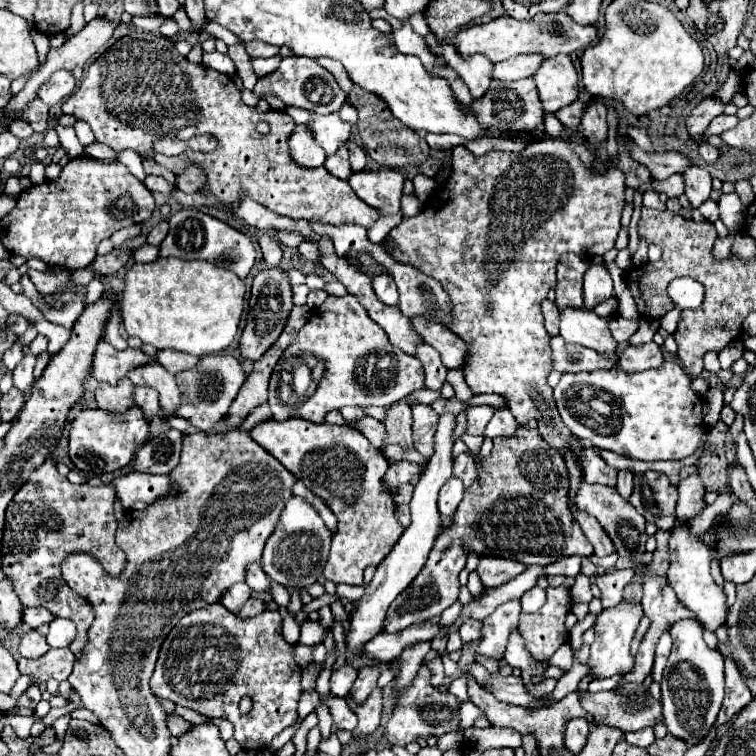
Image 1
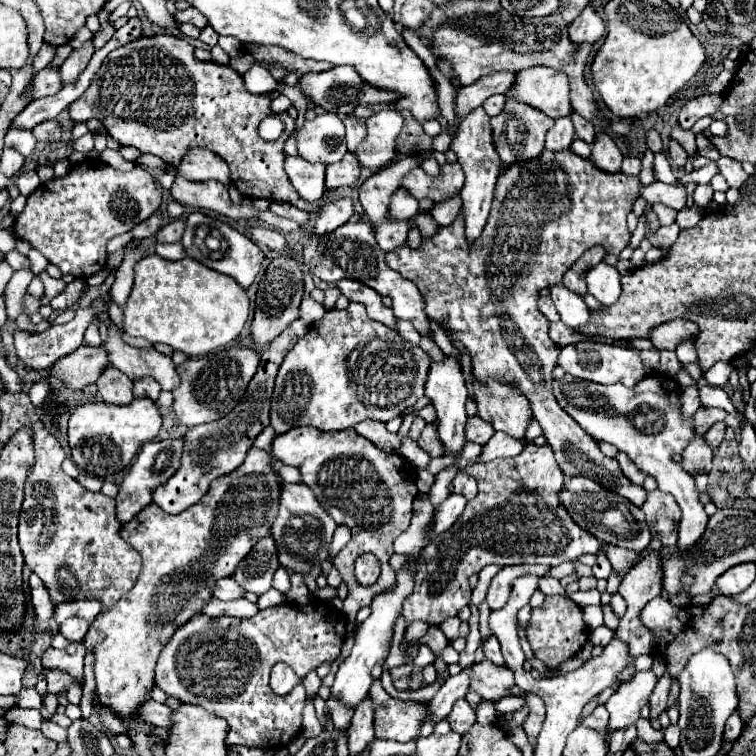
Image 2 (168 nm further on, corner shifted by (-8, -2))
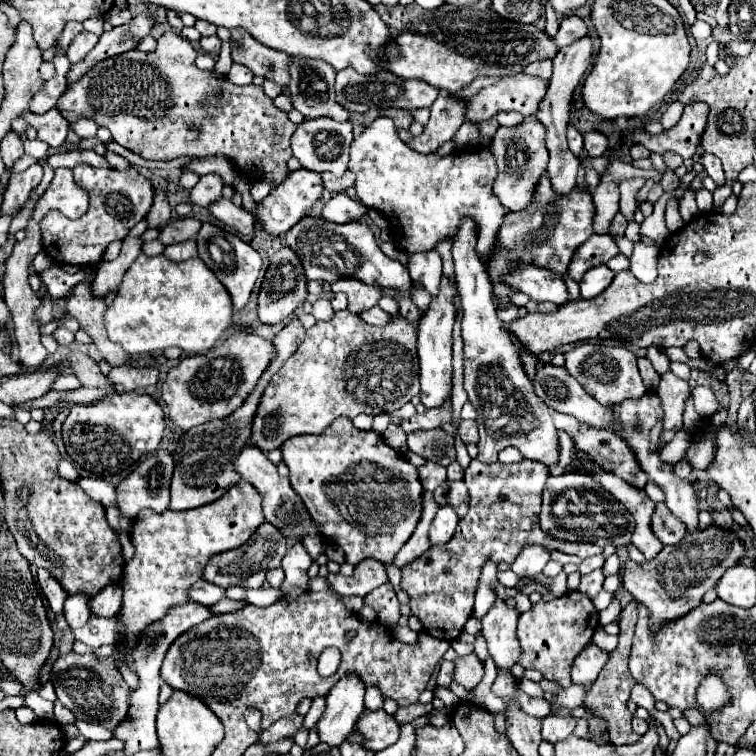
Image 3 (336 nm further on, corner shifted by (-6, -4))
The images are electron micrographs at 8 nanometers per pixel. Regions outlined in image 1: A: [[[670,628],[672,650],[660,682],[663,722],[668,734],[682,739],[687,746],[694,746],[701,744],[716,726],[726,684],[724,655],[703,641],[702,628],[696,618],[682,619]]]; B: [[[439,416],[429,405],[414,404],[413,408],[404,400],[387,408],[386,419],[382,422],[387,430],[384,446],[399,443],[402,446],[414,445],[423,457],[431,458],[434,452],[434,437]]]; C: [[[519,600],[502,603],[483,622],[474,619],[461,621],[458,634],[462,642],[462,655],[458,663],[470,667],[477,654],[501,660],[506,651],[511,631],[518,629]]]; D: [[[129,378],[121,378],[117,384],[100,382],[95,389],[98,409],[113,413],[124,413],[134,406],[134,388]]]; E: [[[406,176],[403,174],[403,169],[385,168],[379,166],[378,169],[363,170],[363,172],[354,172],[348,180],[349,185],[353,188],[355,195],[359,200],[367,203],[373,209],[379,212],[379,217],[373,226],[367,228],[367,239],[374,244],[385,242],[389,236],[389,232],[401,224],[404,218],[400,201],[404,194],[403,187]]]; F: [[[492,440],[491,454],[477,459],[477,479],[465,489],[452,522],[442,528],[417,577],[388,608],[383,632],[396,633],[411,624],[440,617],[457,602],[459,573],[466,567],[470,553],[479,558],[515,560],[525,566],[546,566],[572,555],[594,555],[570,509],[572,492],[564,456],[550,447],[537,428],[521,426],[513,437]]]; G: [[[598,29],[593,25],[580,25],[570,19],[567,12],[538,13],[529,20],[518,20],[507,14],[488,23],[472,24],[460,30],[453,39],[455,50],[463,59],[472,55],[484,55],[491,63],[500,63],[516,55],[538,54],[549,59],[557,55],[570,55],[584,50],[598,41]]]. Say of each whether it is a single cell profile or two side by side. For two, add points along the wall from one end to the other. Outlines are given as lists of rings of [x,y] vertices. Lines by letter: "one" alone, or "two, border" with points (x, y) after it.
A: one
B: two, border (412, 408), (411, 438), (413, 443)
C: two, border (482, 622), (479, 637), (462, 646)
D: one
E: one
F: one
G: one

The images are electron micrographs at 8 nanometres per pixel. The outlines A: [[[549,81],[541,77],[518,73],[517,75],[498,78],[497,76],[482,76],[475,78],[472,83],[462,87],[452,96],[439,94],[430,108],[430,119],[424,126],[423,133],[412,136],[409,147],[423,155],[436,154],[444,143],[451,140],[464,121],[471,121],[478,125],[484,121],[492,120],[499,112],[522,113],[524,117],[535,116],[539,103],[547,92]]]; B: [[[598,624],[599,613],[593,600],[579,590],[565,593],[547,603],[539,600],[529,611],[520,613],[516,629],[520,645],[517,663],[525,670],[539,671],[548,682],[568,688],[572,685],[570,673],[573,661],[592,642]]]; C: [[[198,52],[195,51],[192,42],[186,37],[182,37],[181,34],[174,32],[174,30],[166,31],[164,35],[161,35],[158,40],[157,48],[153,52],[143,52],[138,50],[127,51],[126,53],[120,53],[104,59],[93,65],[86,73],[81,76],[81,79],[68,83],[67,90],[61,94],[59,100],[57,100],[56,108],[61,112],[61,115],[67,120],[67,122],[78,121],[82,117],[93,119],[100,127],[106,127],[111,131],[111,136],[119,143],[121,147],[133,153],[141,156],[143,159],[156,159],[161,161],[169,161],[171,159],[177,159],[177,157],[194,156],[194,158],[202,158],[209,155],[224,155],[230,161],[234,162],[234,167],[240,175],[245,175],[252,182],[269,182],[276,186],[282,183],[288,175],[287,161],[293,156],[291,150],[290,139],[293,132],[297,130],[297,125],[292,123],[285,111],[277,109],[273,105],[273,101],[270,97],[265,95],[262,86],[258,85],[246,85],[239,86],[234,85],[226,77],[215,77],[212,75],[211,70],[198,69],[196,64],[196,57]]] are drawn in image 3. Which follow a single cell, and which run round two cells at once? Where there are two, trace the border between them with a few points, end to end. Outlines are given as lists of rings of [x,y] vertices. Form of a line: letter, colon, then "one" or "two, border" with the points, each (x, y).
A: two, border (453, 95), (464, 104), (464, 117), (466, 119)
B: one
C: one

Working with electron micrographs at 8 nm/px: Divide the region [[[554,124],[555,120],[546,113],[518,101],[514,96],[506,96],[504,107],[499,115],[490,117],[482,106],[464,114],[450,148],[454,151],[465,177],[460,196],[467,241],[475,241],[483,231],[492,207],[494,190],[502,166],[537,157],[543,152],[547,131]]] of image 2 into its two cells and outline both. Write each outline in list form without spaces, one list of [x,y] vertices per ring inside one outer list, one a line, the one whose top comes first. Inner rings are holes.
[[[506,96],[501,113],[490,117],[492,139],[502,161],[502,166],[537,157],[543,152],[547,131],[554,124],[555,120],[543,113],[543,111],[540,111],[540,109],[518,101],[514,96]]]
[[[482,106],[472,109],[464,114],[463,120],[458,124],[459,131],[453,138],[450,148],[454,151],[458,165],[462,168],[465,182],[461,189],[462,208],[466,227],[466,239],[469,242],[479,238],[487,222],[497,183],[502,171],[502,161],[499,158],[492,139],[490,115]]]

